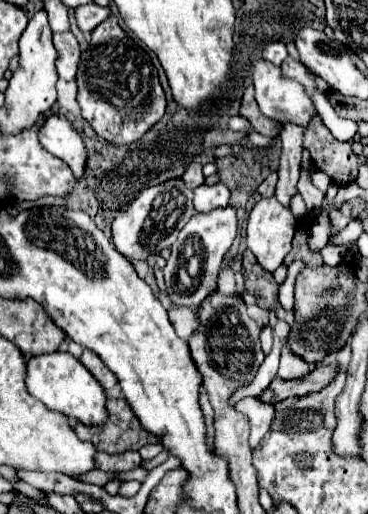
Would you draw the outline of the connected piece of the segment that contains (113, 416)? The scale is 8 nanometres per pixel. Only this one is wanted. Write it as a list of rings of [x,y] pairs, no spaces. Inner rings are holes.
[[[107,399],[105,407],[109,411],[109,417],[103,425],[87,427],[83,423],[77,423],[73,427],[81,441],[91,441],[97,451],[105,451],[109,455],[119,455],[159,441],[155,435],[141,429],[125,399]]]

